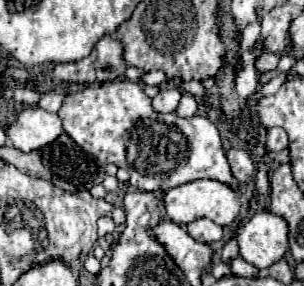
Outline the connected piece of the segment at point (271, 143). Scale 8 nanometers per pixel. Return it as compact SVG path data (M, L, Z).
M270 128L266 134L266 148L268 152L280 152L288 148L288 134L282 128Z

